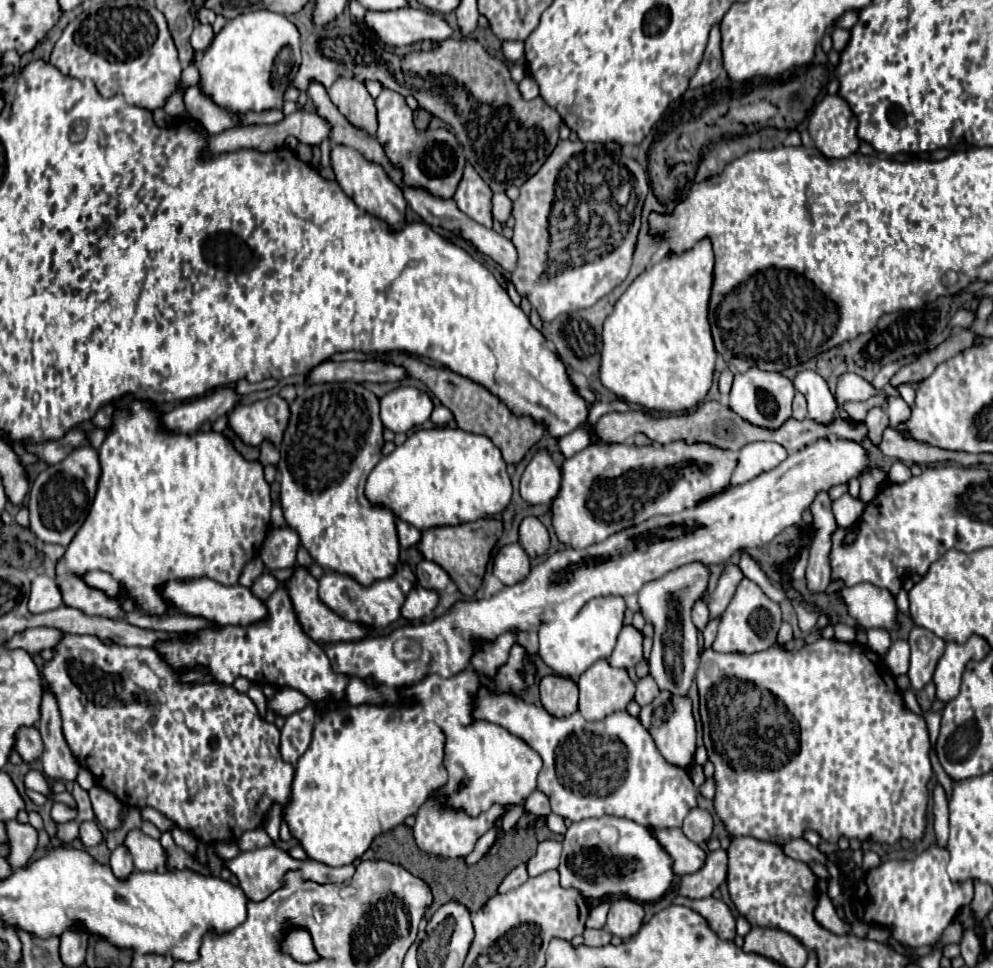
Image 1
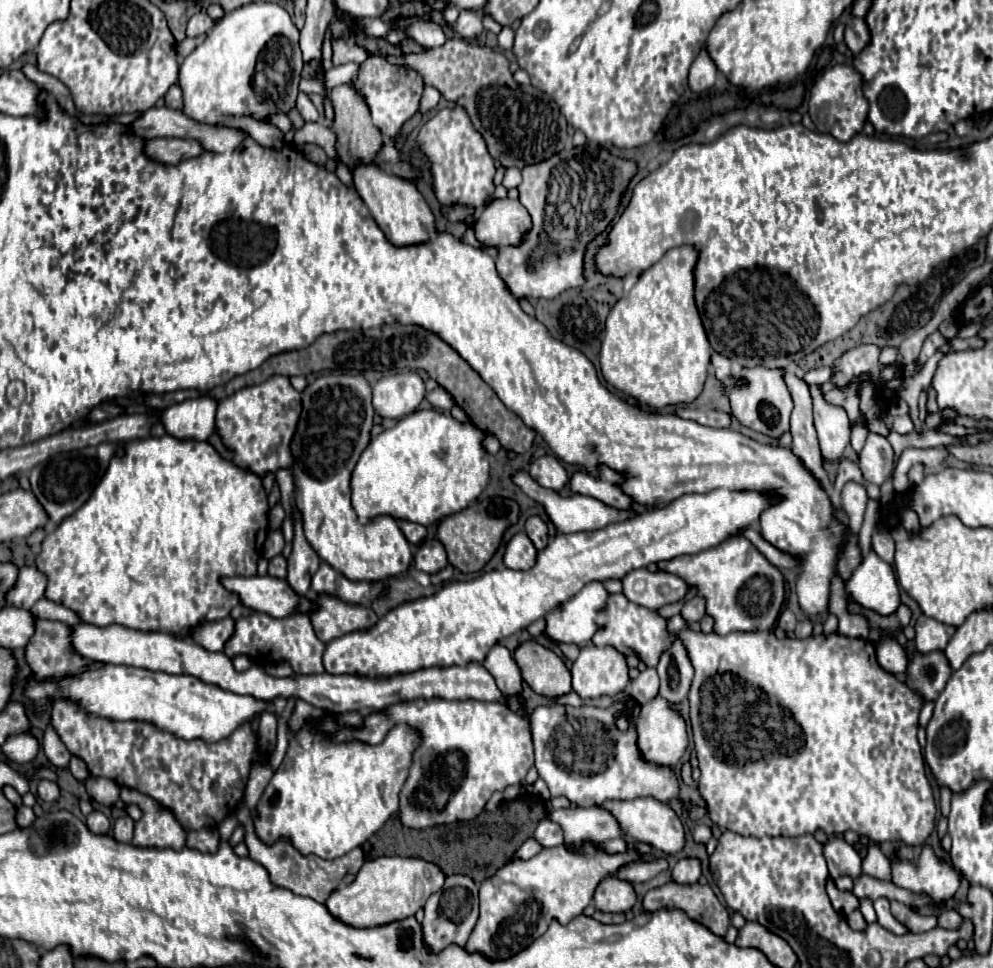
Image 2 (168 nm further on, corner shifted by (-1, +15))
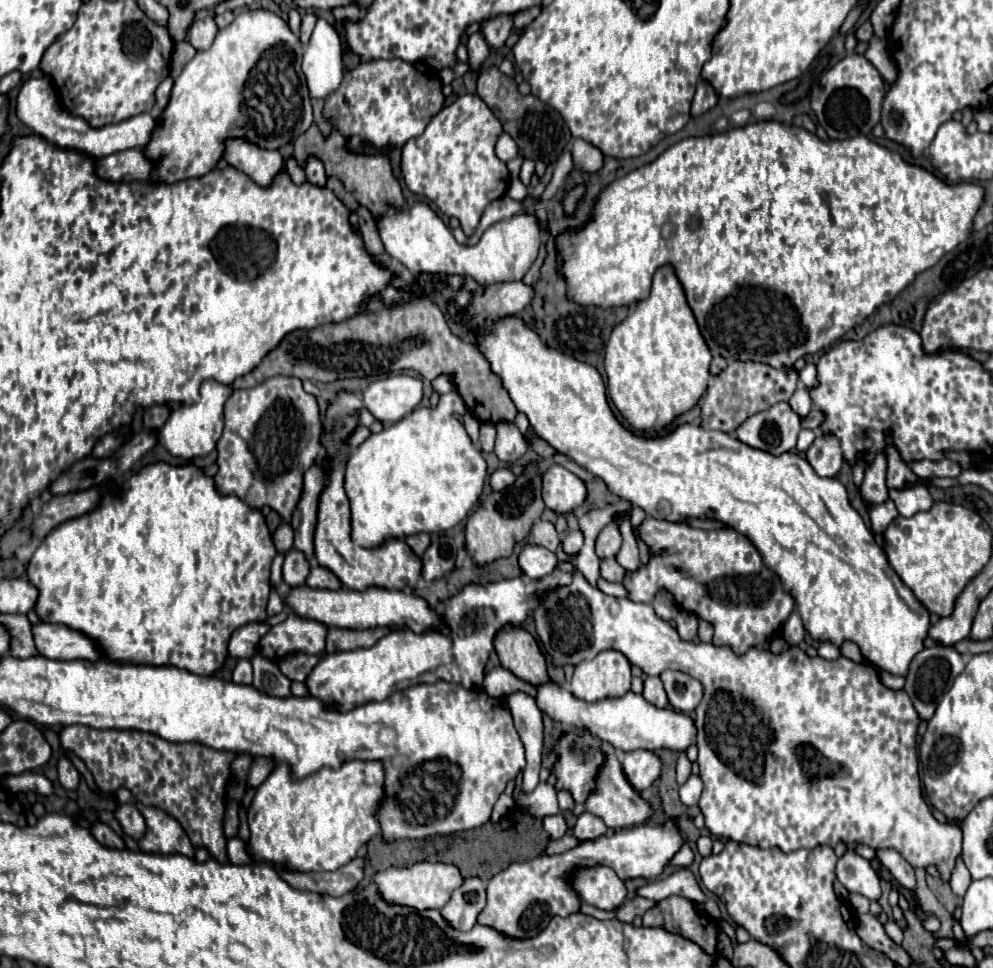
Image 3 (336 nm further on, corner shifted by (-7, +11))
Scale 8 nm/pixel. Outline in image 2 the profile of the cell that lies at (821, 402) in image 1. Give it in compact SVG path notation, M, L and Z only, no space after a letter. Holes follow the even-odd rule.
M810 384L814 402L814 426L818 430L824 460L836 460L850 444L850 418L844 408L830 404L818 384Z

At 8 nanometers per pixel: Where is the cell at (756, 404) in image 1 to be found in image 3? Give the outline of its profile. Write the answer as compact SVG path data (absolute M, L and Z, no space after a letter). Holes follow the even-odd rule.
M774 404L766 412L750 416L738 430L736 438L752 448L780 456L794 450L800 432L800 416L786 404Z

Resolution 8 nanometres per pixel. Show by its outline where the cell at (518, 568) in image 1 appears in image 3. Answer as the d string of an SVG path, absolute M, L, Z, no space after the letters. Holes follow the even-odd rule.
M526 544L526 548L520 554L520 568L528 578L540 580L548 574L554 572L558 564L558 558L554 552L548 552L542 546L534 546L534 544Z

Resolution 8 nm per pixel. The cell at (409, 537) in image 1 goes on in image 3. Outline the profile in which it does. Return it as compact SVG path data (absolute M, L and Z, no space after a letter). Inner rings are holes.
M414 534L414 536L408 536L406 538L406 544L412 548L412 552L416 554L416 556L422 556L424 554L424 550L428 548L428 544L430 544L430 536L428 534Z

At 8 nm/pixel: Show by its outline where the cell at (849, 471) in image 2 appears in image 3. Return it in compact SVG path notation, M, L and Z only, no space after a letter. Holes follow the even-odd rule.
M888 446L888 478L886 478L886 484L888 488L902 488L904 484L912 484L912 482L918 482L918 480L925 481L918 478L900 458L898 450L894 446Z

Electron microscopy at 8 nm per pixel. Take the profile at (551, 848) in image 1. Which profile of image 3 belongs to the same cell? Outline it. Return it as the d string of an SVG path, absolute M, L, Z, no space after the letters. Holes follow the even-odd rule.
M562 814L546 816L546 818L542 820L542 824L544 824L544 830L550 834L550 838L554 838L554 840L562 838L562 836L566 834L566 830L568 830L568 826L566 826L566 822L564 822L564 816L562 816Z

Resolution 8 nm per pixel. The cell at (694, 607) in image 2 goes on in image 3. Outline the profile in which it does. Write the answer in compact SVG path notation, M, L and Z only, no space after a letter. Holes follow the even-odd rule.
M682 610L682 612L676 616L676 630L678 630L678 634L680 634L682 640L688 640L688 642L698 640L698 636L696 636L698 618L696 618L692 612Z

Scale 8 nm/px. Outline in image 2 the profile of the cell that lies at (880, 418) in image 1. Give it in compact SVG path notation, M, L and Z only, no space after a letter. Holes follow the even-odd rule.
M868 432L866 444L860 452L858 466L866 482L882 486L886 478L892 474L892 466L894 466L894 450L888 438L876 432Z

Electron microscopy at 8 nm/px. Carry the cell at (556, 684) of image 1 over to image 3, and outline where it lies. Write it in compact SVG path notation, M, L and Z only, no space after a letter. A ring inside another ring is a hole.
M500 628L500 632L496 632L494 650L500 666L510 670L520 680L530 684L542 684L550 680L538 642L524 628Z

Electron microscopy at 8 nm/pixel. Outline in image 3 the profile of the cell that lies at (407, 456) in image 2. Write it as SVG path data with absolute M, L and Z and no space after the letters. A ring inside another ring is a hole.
M455 389L441 395L436 408L416 408L402 420L386 426L378 434L370 434L348 458L344 472L344 490L350 500L350 536L362 548L378 548L388 538L406 538L420 532L444 532L462 522L478 502L484 480L486 462L482 452L474 448L462 422L454 415L464 415L467 406Z

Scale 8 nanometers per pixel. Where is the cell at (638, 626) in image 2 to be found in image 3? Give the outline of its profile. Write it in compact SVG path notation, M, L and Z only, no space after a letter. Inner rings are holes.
M578 570L568 588L556 588L556 592L548 592L540 600L540 608L532 612L532 620L542 652L558 668L566 664L576 666L612 648L622 652L630 664L642 668L648 676L658 676L672 668L700 680L704 698L696 708L694 722L698 728L696 746L704 790L698 806L712 836L756 848L780 848L782 852L822 844L834 848L838 842L866 844L874 850L892 848L914 868L936 866L940 878L950 882L956 858L960 858L960 826L938 822L932 816L918 778L918 712L904 690L894 692L880 684L874 666L856 664L844 656L838 660L810 658L798 646L778 656L758 648L750 648L738 656L728 646L684 642L676 628L654 614L650 604L608 596L588 584Z

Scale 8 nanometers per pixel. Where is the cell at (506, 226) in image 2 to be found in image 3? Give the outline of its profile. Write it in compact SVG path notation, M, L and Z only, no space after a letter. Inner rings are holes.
M414 204L412 208L394 210L388 208L378 222L378 232L386 252L402 262L412 274L446 274L474 280L478 286L490 286L496 282L522 280L528 268L538 258L540 230L536 218L530 214L514 214L510 220L492 224L474 246L460 246L448 226L428 204Z

